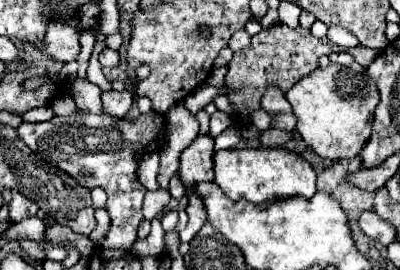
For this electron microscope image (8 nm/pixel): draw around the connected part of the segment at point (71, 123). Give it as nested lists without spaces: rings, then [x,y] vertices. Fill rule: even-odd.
[[[151,111],[137,119],[115,119],[93,113],[73,113],[69,117],[53,117],[45,123],[23,123],[17,131],[25,145],[45,161],[59,165],[81,187],[101,187],[107,193],[107,213],[111,217],[109,235],[101,241],[109,249],[131,249],[137,239],[137,227],[143,221],[141,205],[145,187],[137,179],[137,165],[145,153],[165,147],[165,115]]]

